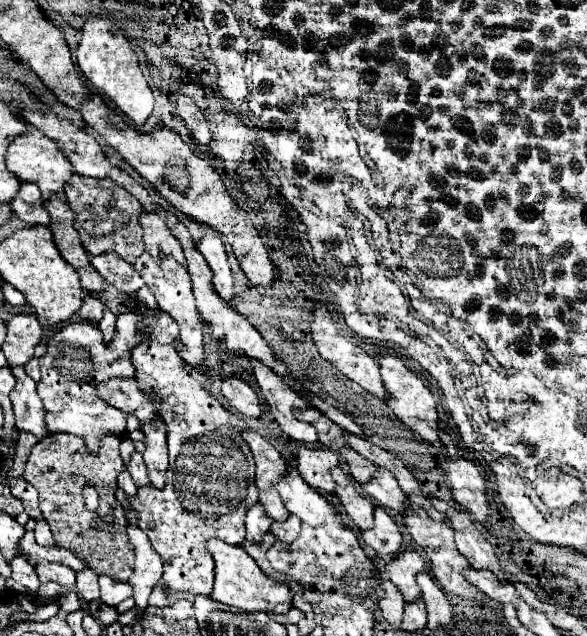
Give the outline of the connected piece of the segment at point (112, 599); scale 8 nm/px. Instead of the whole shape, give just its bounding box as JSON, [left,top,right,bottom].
[100,575,132,607]

